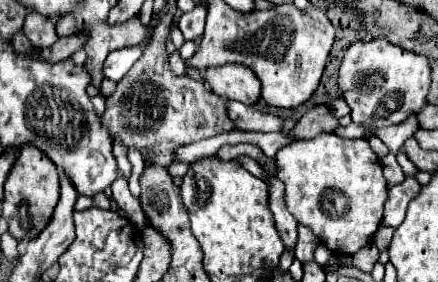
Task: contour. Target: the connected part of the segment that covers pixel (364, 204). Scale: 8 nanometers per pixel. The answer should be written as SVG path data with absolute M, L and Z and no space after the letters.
M324 132L308 140L296 140L278 150L276 164L278 164L278 180L284 182L286 186L284 190L286 208L294 214L294 218L300 224L308 226L324 246L328 246L334 254L352 256L360 248L372 242L372 236L382 222L382 210L388 198L388 186L382 176L382 164L368 146L366 138L348 140L332 132Z

